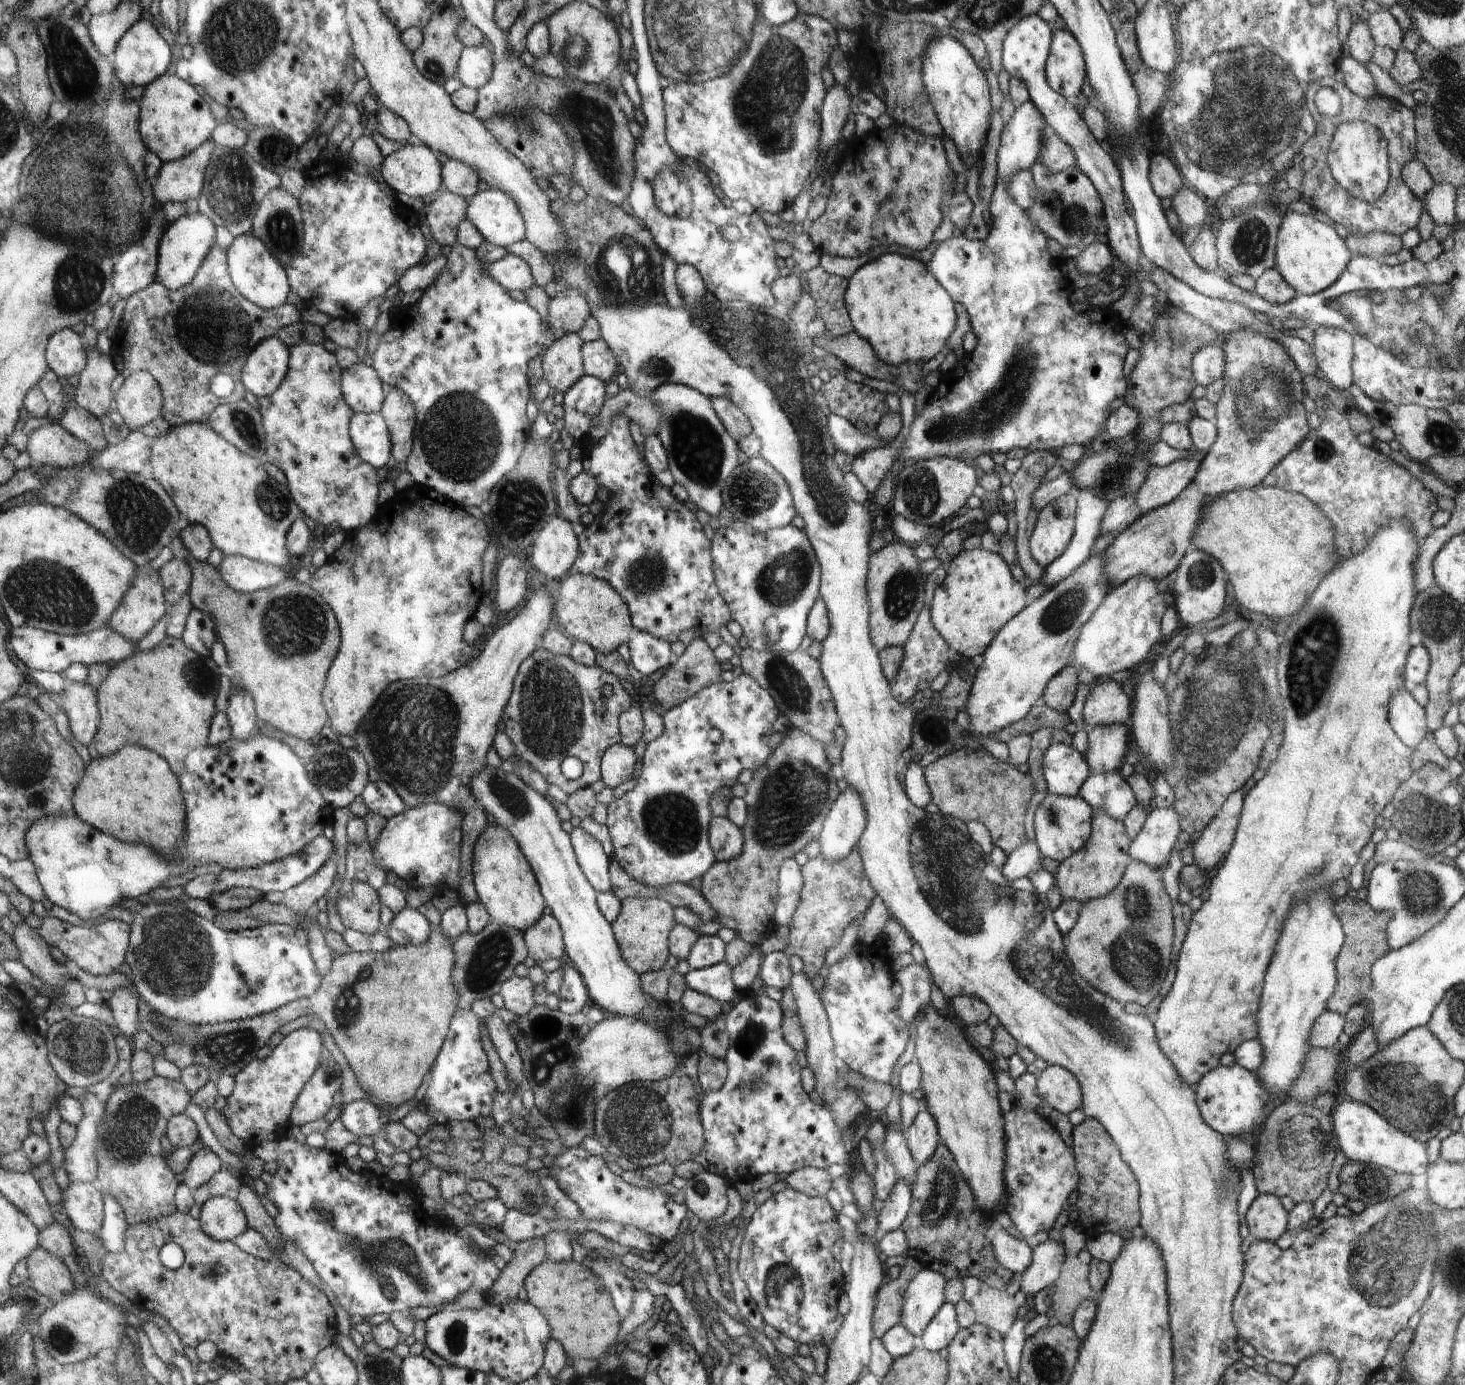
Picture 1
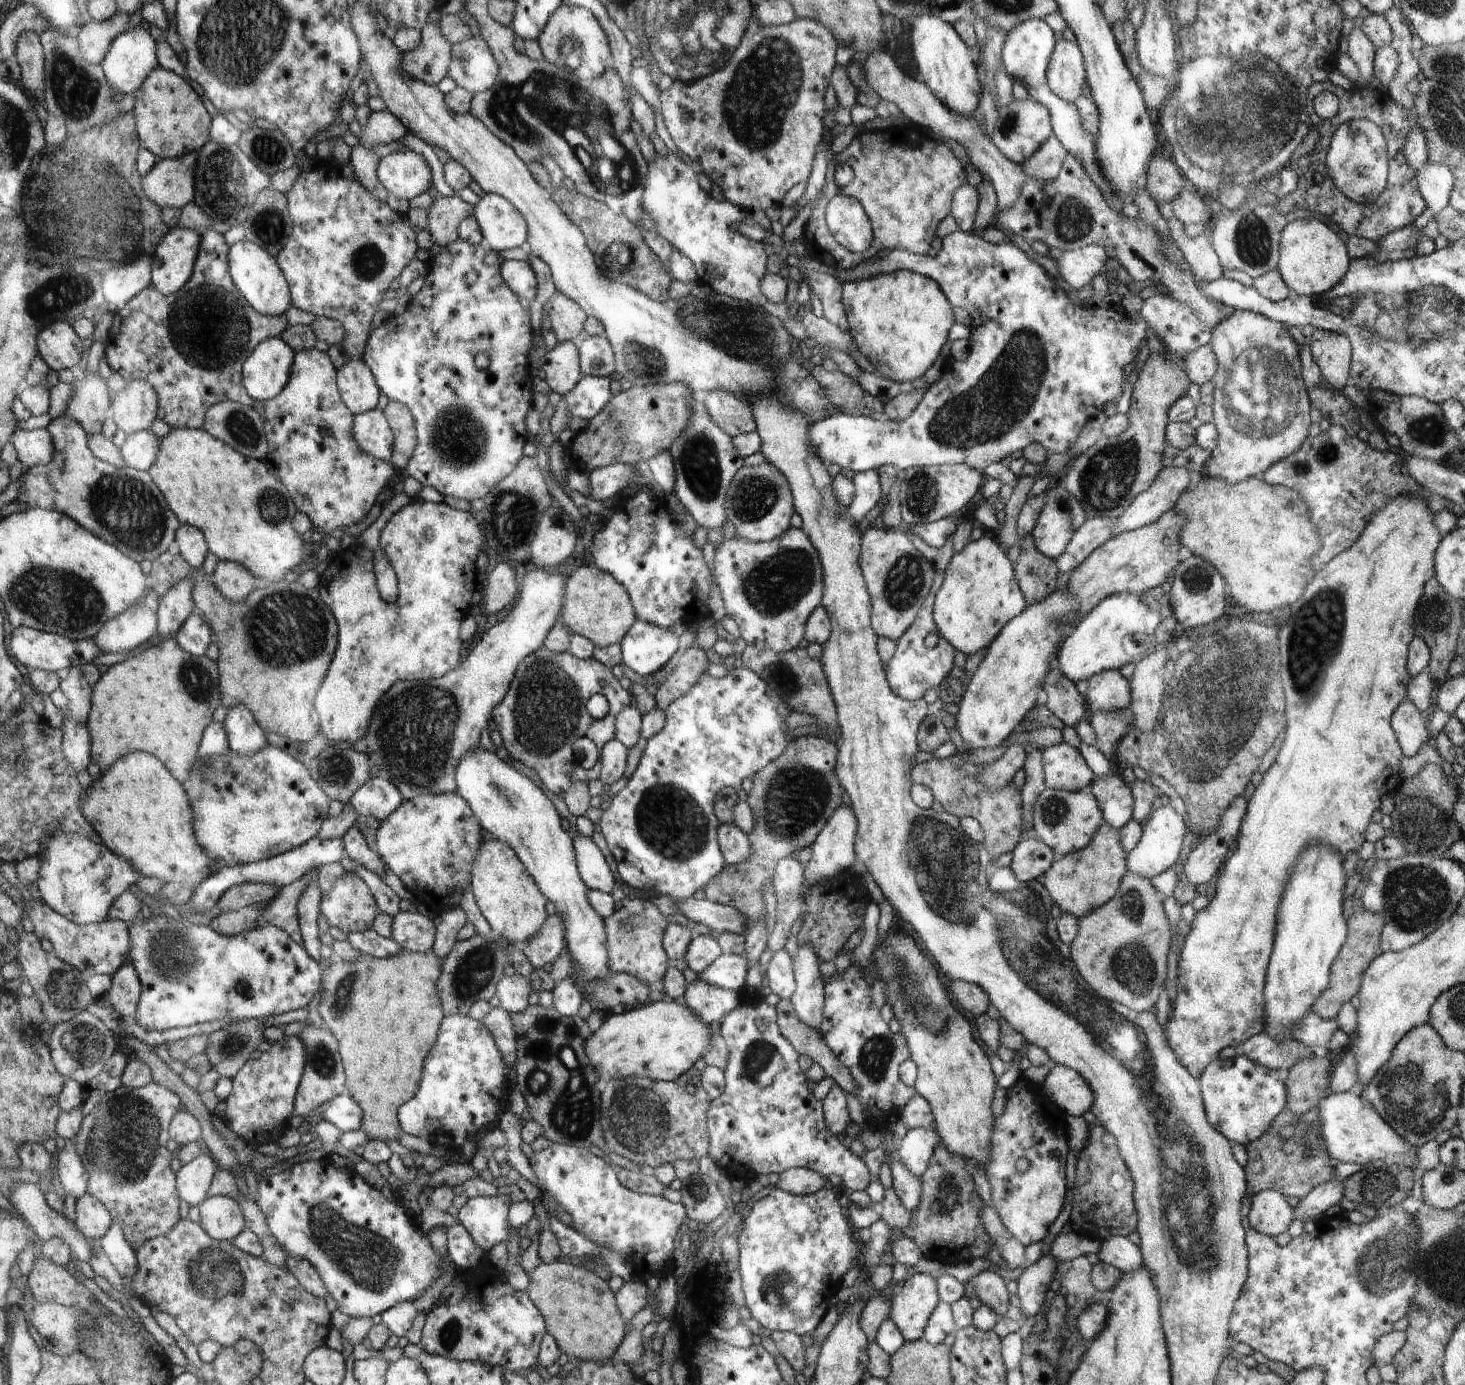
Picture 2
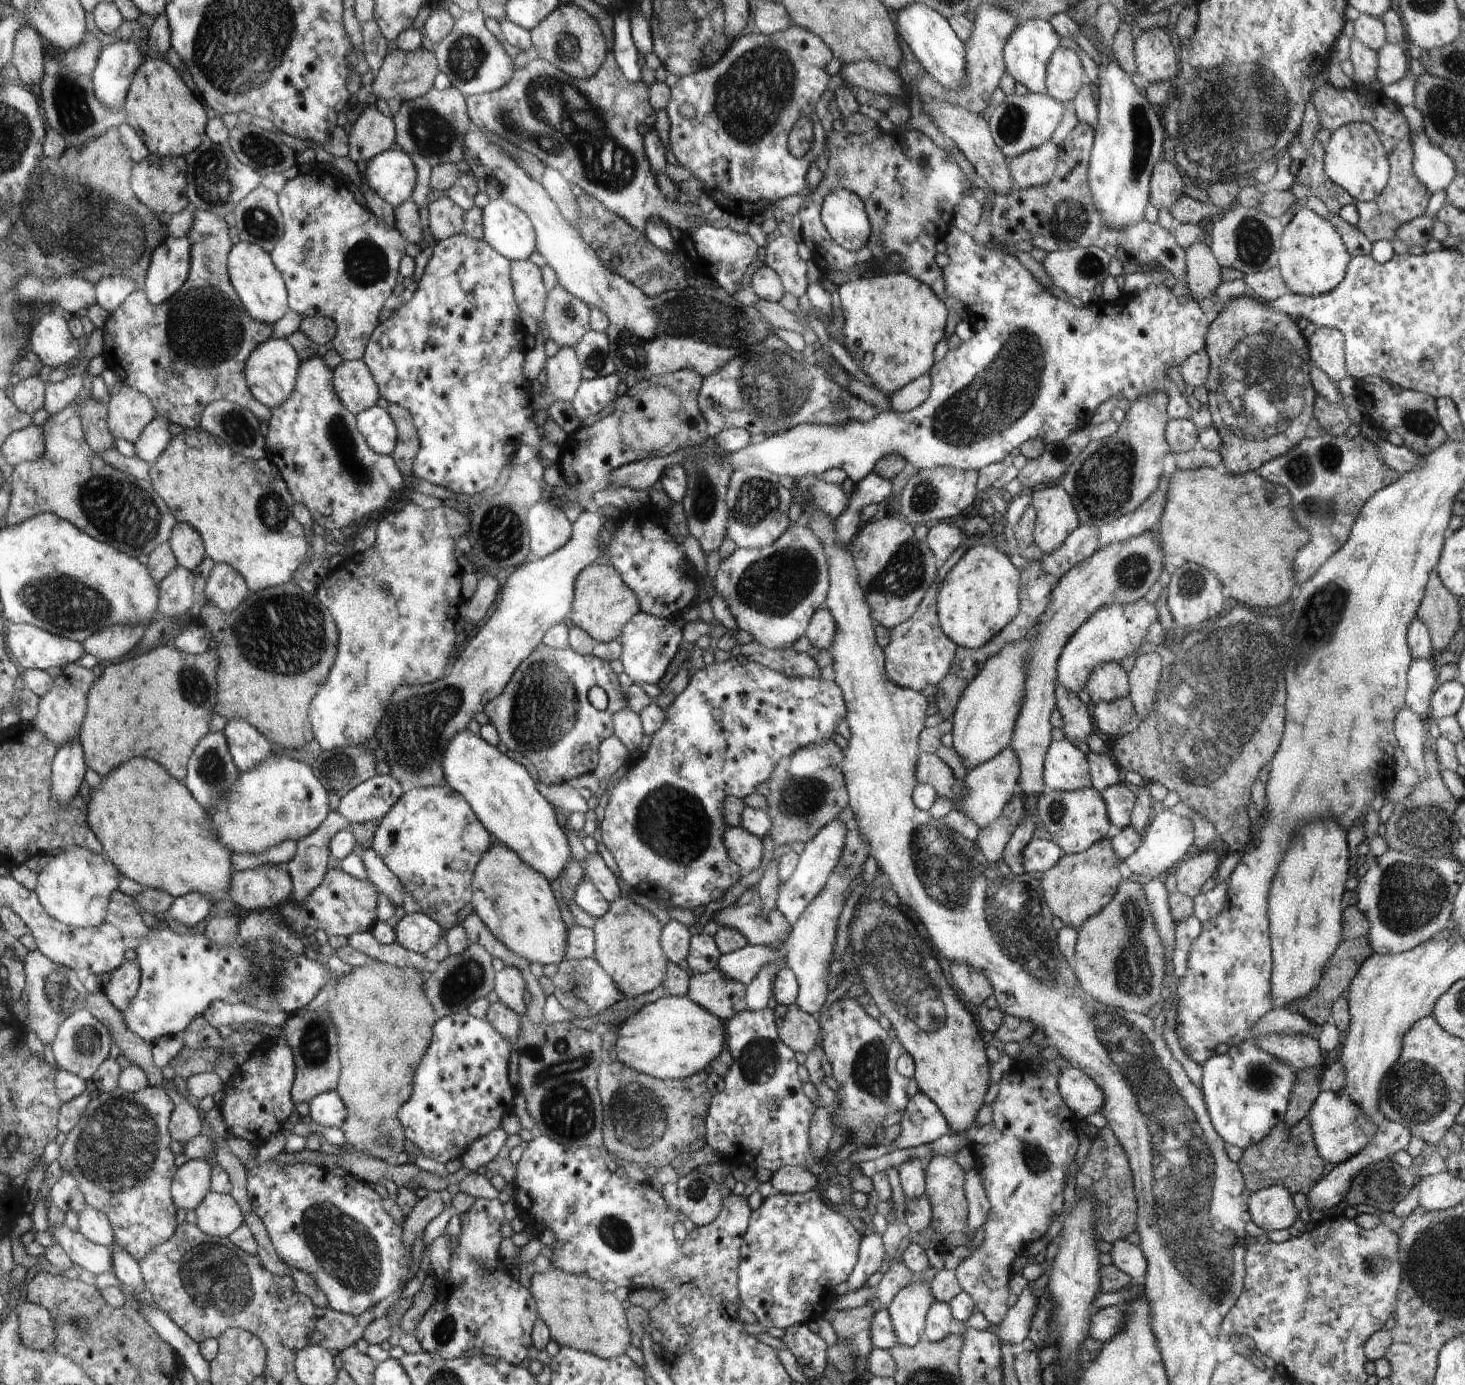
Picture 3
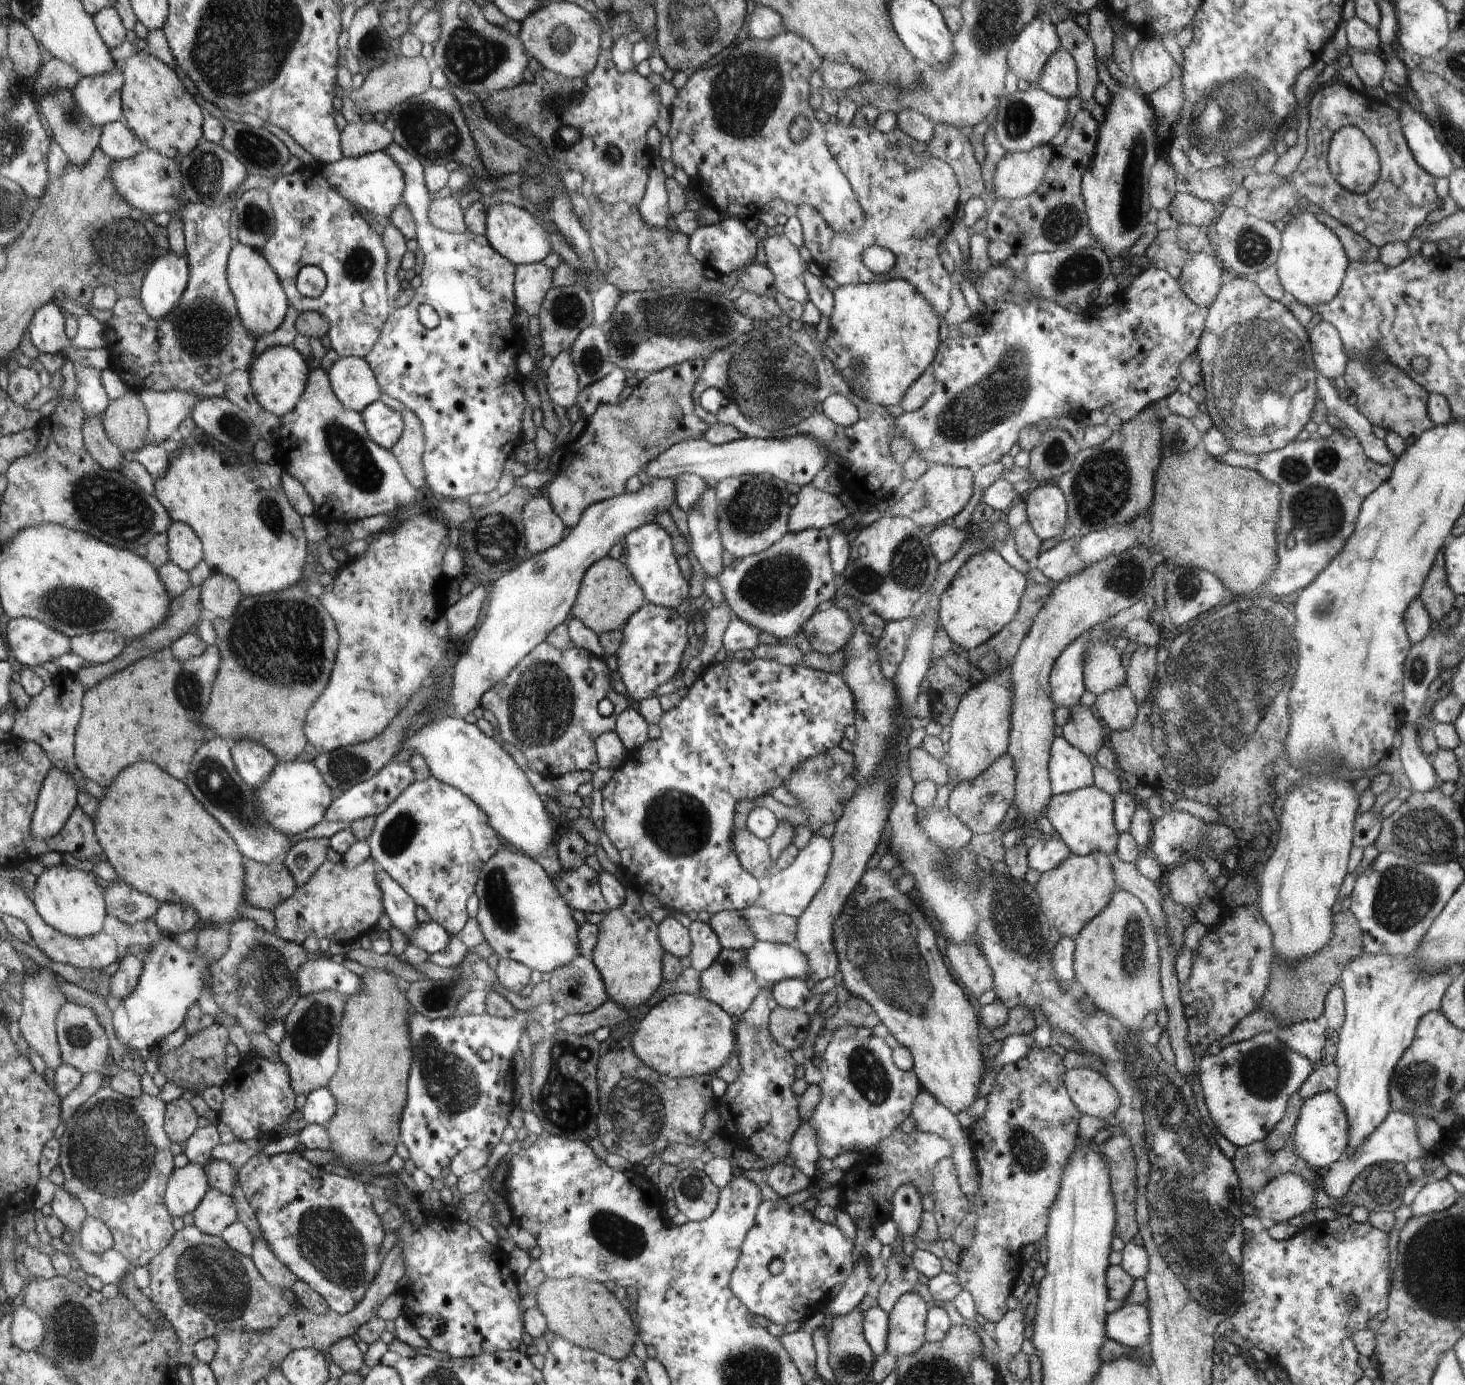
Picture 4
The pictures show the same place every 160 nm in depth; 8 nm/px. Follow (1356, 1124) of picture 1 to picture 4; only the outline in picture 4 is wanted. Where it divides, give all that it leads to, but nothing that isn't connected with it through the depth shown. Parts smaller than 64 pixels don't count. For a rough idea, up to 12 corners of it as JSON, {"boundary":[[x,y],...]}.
{"boundary":[[1335,1092],[1305,1100],[1295,1154],[1327,1171],[1349,1152],[1348,1118]]}

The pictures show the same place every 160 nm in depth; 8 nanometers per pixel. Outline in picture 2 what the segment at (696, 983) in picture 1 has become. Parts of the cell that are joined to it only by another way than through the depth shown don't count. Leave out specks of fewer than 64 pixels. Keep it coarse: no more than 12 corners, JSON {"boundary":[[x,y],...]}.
{"boundary":[[722,953],[697,978],[738,993],[746,956]]}

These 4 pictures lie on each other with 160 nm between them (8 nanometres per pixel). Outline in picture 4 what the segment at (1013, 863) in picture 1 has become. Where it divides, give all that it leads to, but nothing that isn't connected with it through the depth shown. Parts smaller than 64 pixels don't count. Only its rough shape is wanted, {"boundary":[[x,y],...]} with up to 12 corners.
{"boundary":[[1057,835],[1035,840],[1028,850],[1028,867],[1053,871],[1071,855]]}

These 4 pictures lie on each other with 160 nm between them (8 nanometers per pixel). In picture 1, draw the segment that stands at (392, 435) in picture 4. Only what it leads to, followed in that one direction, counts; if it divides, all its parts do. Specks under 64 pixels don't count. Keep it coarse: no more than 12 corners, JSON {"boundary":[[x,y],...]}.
{"boundary":[[354,413],[357,455],[383,470],[393,455],[382,413]]}

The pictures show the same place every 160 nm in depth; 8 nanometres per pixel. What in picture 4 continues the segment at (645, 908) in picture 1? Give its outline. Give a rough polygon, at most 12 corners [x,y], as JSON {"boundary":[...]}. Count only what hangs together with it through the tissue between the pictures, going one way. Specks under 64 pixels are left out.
{"boundary":[[626,888],[592,962],[607,998],[642,1006],[662,982],[660,930]]}

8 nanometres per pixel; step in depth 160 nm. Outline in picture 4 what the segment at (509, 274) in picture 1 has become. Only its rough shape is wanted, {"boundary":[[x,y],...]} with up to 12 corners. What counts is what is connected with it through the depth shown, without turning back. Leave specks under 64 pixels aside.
{"boundary":[[544,263],[517,266],[518,308],[538,316],[553,286]]}

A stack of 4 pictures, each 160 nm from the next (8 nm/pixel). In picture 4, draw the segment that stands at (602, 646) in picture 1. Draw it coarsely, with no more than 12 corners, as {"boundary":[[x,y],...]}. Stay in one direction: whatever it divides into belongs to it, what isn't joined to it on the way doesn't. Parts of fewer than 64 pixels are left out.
{"boundary":[[618,556],[584,576],[572,616],[599,636],[622,630],[644,590]]}

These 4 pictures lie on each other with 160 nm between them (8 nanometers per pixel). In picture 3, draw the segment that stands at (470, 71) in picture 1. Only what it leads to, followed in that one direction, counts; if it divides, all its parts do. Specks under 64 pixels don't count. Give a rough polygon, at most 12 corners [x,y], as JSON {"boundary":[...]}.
{"boundary":[[462,10],[434,48],[439,72],[465,97],[497,91],[512,60]]}

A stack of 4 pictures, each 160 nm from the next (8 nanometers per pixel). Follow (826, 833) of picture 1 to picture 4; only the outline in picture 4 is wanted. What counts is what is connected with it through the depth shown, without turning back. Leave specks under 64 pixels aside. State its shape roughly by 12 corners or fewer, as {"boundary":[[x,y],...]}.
{"boundary":[[814,834],[762,882],[762,904],[798,919],[824,887],[833,844]]}

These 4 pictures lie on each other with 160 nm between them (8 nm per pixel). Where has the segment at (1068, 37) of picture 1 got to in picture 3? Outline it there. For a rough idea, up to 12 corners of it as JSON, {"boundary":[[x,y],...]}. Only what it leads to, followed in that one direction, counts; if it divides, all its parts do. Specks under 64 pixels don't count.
{"boundary":[[1058,47],[1047,94],[1062,103],[1077,97],[1084,68],[1076,52]]}

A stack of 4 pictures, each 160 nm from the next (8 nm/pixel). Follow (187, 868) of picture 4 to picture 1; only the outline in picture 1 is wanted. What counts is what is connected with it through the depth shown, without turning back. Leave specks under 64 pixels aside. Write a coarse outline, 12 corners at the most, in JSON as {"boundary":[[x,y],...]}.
{"boundary":[[130,746],[88,766],[78,815],[124,842],[186,844],[168,760]]}

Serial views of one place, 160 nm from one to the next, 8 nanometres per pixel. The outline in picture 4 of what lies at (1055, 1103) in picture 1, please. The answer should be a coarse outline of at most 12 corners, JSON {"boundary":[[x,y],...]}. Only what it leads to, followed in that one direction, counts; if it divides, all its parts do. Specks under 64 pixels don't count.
{"boundary":[[1071,1069],[1065,1085],[1082,1115],[1106,1120],[1121,1106],[1108,1078]]}

